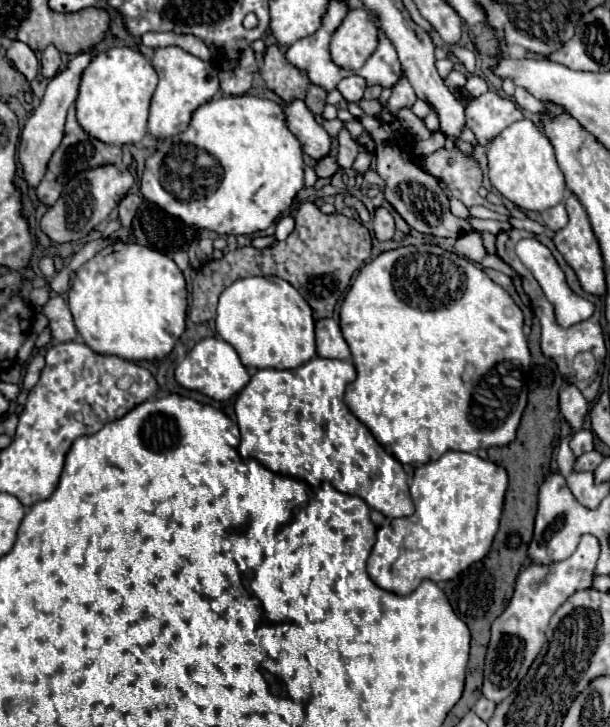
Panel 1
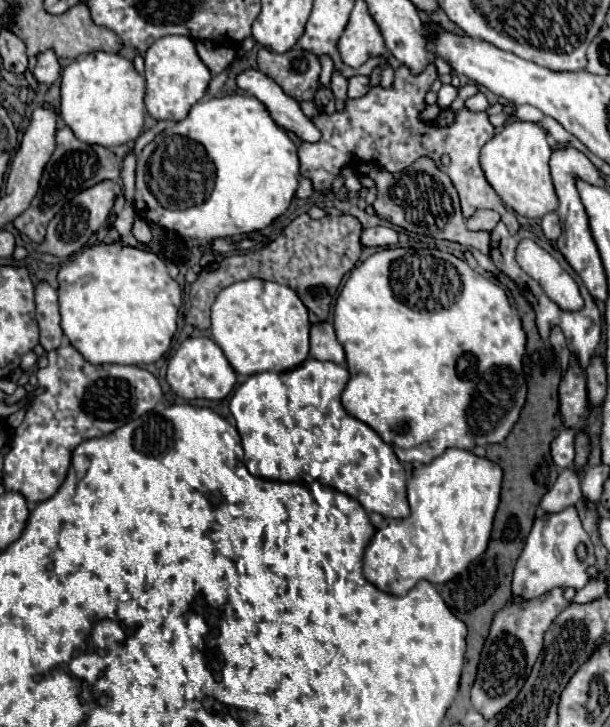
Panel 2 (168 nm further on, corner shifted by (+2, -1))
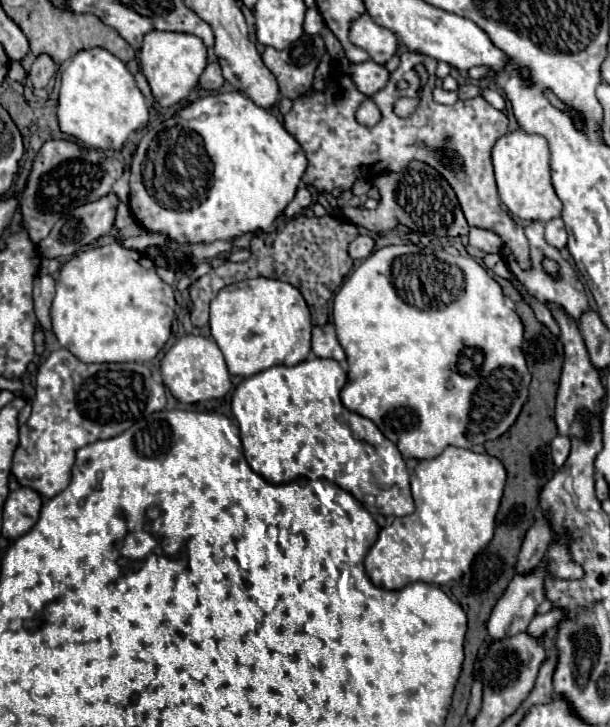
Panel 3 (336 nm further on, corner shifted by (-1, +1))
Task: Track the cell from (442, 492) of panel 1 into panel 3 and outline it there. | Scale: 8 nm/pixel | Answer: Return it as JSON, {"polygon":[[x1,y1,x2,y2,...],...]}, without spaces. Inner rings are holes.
{"polygon":[[447,447,439,457,419,461,410,478,415,513,397,517,391,525,379,531,377,543,365,557,365,571,373,585,381,589,403,589,413,581,425,581,443,585,461,579,469,571,475,555,491,541,495,529,495,515,505,486,505,468,499,459,491,455,479,455,469,449]]}

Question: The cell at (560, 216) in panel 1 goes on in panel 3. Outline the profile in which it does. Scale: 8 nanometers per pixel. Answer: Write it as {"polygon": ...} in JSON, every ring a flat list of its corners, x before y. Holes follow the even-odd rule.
{"polygon":[[555,217,545,223,545,241,557,249,563,249,567,245,567,231,561,217]]}

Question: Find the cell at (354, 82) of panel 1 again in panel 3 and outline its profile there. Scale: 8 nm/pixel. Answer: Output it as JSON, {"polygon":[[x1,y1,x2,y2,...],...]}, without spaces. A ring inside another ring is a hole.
{"polygon":[[365,61,365,63,359,63,359,65,351,65,351,79,353,83,357,85,357,89,371,97,375,95,377,91,381,91,381,87,385,87,387,79,389,79,389,73,383,65,377,65,373,61]]}

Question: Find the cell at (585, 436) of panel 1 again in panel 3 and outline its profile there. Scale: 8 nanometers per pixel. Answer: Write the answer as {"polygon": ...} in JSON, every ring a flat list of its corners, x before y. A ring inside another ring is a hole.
{"polygon":[[557,435,553,441,551,441,551,455,553,455,553,463,557,467,561,467,565,463,565,459,569,457,569,451,571,451,571,443,567,437,563,435]]}

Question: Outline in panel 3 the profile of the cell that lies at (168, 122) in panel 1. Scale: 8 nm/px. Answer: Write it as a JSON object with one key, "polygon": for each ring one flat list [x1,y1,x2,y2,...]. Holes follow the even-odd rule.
{"polygon":[[149,31,145,35,141,55,141,71,147,77,155,103,159,107,175,107,197,87,199,77,207,65,207,47,203,41,189,33,169,33,169,31]]}

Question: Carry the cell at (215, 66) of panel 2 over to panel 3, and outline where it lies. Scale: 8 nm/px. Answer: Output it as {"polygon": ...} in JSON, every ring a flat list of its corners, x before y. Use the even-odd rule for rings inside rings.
{"polygon":[[213,61,213,63,207,65,205,73,201,75,201,85,203,85,205,89,217,89,217,87,221,87,221,83,223,83,221,65,219,65,217,61]]}

